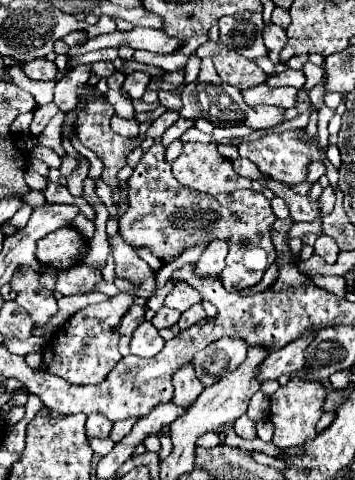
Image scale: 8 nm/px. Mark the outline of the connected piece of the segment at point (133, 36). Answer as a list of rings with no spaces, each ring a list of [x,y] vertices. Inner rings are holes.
[[[133,28],[127,32],[115,30],[111,34],[101,34],[101,36],[87,40],[85,44],[77,44],[77,46],[69,48],[67,56],[81,56],[81,54],[101,50],[107,46],[115,46],[115,48],[131,46],[133,50],[149,50],[155,54],[173,54],[175,48],[179,48],[179,40],[169,38],[163,30],[151,30],[151,28]]]

